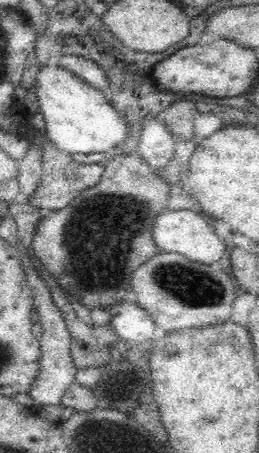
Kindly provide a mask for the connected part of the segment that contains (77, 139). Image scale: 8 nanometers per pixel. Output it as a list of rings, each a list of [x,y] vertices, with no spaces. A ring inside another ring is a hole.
[[[55,62],[42,66],[34,79],[39,101],[39,114],[45,120],[45,130],[48,140],[62,152],[74,153],[107,153],[113,154],[116,146],[120,146],[128,137],[128,120],[120,114],[105,98],[103,92],[67,69],[58,67]]]

